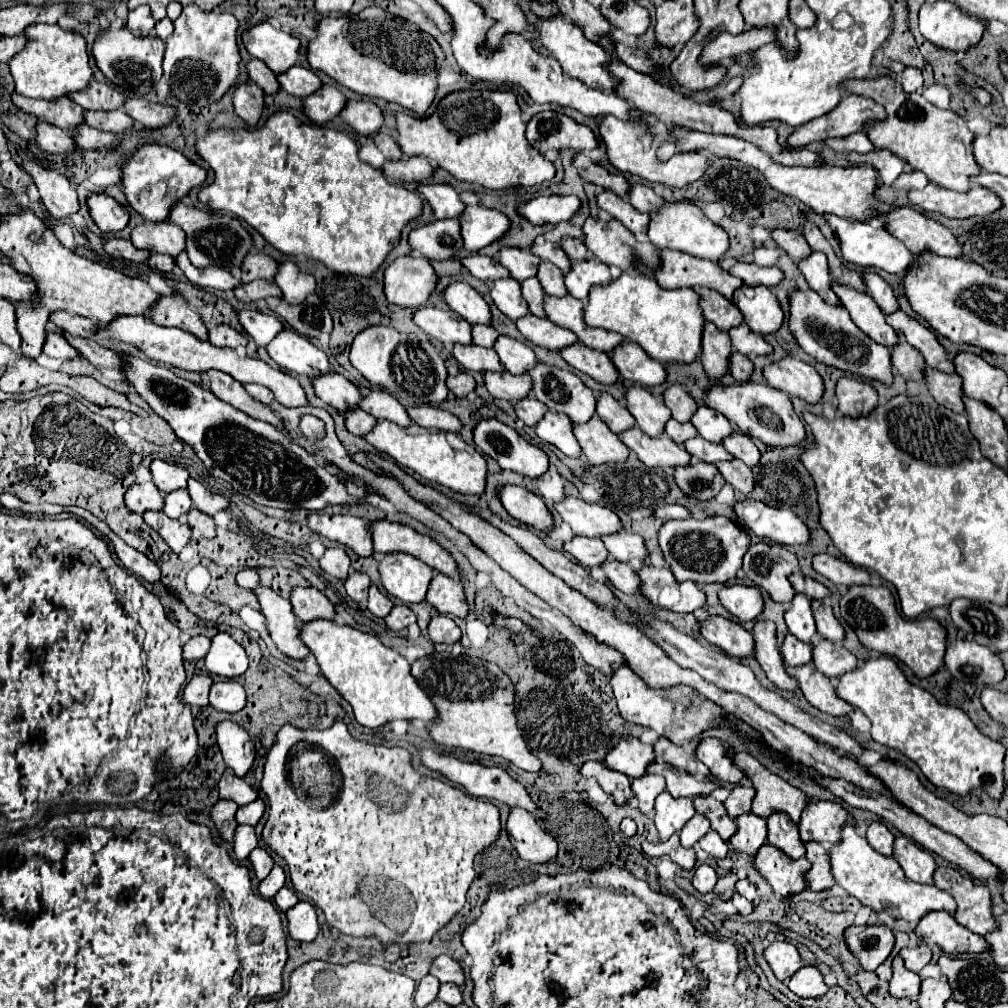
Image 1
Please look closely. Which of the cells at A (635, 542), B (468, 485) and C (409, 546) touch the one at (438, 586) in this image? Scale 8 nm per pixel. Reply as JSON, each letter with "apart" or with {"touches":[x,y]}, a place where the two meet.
{"A":"apart","B":"apart","C":{"touches":[443,573]}}

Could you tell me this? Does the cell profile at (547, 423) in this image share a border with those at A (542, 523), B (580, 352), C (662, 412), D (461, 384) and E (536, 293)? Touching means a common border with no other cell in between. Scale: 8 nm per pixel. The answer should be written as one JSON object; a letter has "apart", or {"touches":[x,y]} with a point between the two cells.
{"A":"apart","B":"apart","C":"apart","D":"apart","E":"apart"}

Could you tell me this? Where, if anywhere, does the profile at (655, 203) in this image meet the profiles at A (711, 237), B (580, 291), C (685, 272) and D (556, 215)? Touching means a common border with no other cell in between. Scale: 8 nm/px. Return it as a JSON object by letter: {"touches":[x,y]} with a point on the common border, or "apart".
{"A":{"touches":[659,209]},"B":"apart","C":"apart","D":"apart"}

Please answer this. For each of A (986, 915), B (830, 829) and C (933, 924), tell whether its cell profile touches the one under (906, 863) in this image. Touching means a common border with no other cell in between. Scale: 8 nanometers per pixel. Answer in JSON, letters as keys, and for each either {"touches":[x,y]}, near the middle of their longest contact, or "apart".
{"A":{"touches":[932,874]},"B":"apart","C":"apart"}

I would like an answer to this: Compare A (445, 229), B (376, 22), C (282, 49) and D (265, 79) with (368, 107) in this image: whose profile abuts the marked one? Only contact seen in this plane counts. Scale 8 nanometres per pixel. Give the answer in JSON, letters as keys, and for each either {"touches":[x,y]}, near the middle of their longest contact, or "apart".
{"A":"apart","B":{"touches":[370,98]},"C":"apart","D":"apart"}

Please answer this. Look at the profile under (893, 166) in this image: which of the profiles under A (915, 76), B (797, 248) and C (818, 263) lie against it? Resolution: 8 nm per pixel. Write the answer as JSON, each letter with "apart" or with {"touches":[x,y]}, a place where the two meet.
{"A":"apart","B":"apart","C":"apart"}

